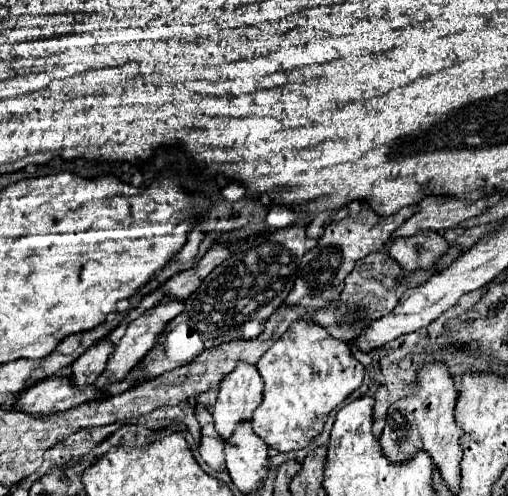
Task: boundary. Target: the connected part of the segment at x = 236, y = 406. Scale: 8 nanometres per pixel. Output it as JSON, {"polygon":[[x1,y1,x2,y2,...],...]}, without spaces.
{"polygon":[[237,362,235,370,219,382,219,396,213,406,215,430,221,438,229,438,233,426,241,420,251,420,253,410,261,402,263,378,253,364]]}

